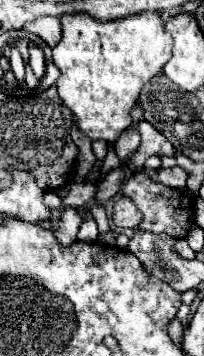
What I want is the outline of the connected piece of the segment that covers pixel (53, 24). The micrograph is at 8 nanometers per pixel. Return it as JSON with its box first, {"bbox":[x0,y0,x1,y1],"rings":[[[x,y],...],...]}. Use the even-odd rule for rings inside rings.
{"bbox":[22,16,60,48],"rings":[[[40,16],[38,20],[26,24],[22,30],[40,36],[50,48],[54,48],[60,42],[60,20],[54,16]]]}

